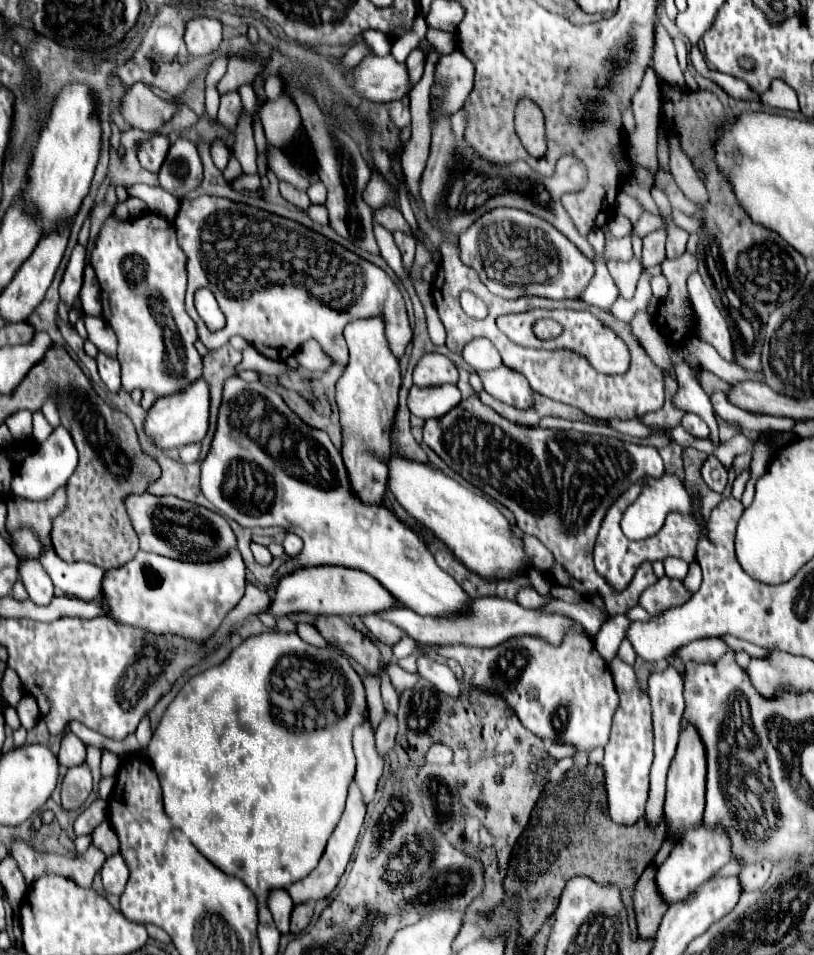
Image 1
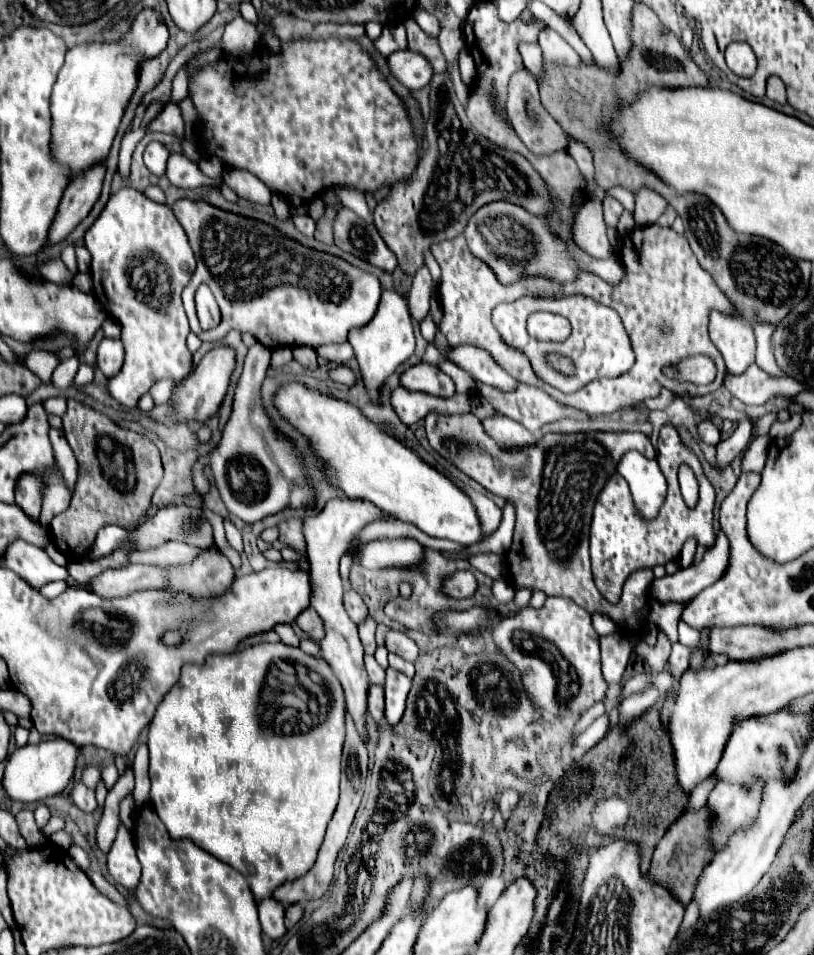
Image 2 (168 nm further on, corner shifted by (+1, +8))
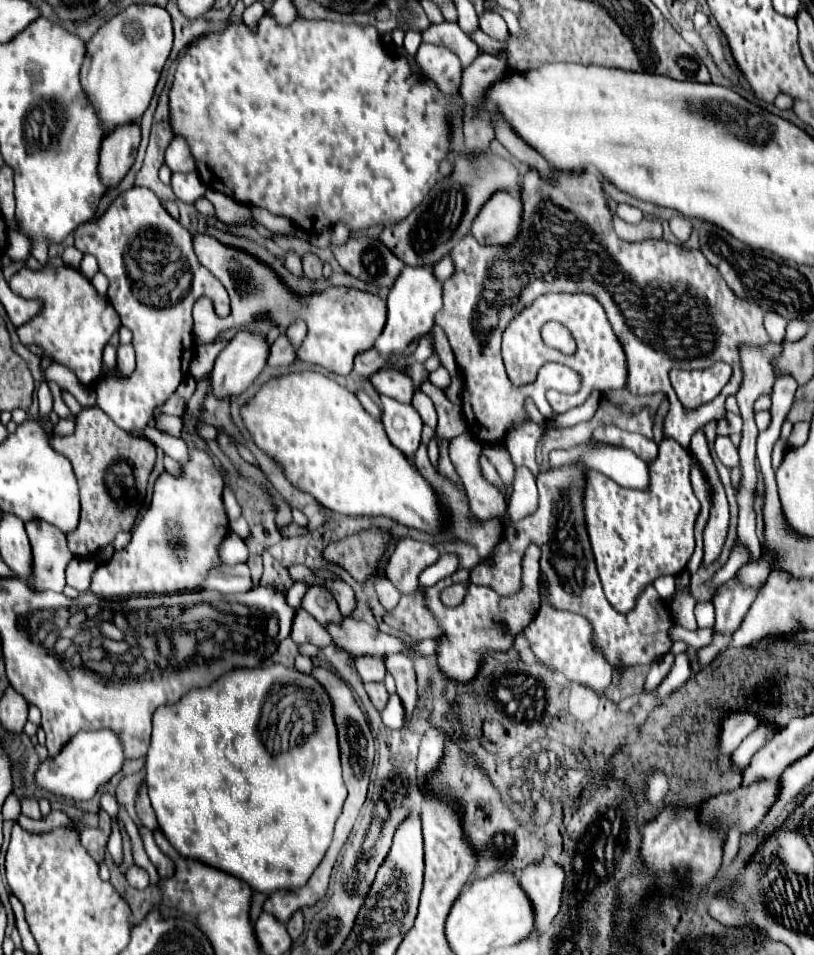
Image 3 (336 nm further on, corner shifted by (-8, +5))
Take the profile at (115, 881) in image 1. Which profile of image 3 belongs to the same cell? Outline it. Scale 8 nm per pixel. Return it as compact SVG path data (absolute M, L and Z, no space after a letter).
M134 865L134 867L130 867L128 871L126 871L126 879L128 879L128 883L134 887L134 889L146 889L148 887L148 873L144 871L144 869L140 869L138 865Z

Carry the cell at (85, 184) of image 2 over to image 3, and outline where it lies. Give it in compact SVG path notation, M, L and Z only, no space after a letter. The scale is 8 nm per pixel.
M124 123L114 127L102 141L100 177L102 183L114 189L134 163L140 145L140 125Z

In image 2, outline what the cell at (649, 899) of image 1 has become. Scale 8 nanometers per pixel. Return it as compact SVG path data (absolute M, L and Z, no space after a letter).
M701 808L699 812L685 812L679 820L675 820L669 826L669 830L665 832L665 836L661 838L661 842L657 844L657 848L653 852L651 868L647 874L649 882L665 888L667 892L671 892L673 898L677 898L685 906L691 900L691 892L693 892L693 886L697 882L697 876L711 860L711 852L705 846L707 832L709 832L709 822L707 822L705 808Z

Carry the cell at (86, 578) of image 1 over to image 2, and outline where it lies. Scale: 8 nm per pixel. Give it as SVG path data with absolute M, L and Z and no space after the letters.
M167 542L161 548L149 550L149 552L129 552L127 558L131 564L177 564L177 562L187 562L191 560L195 554L199 552L199 548L191 548L183 542Z

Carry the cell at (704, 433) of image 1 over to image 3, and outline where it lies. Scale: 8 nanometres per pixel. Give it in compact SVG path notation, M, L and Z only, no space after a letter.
M716 437L716 455L728 469L734 469L740 465L738 449L734 447L734 443L728 437Z

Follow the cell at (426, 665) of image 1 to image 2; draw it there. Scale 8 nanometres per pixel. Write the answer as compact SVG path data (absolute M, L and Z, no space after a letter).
M389 630L387 638L385 638L385 646L389 648L389 652L395 652L397 656L405 658L407 662L415 662L419 658L417 644L407 634L403 634L403 632Z

